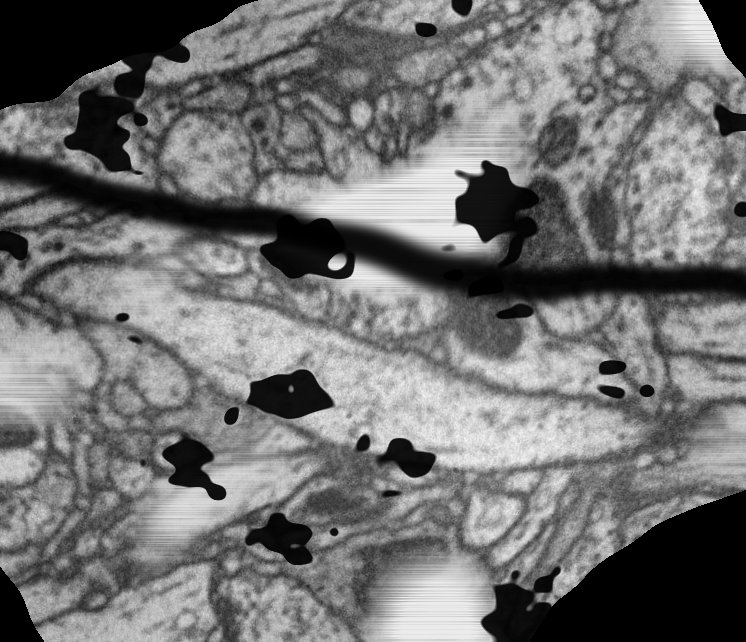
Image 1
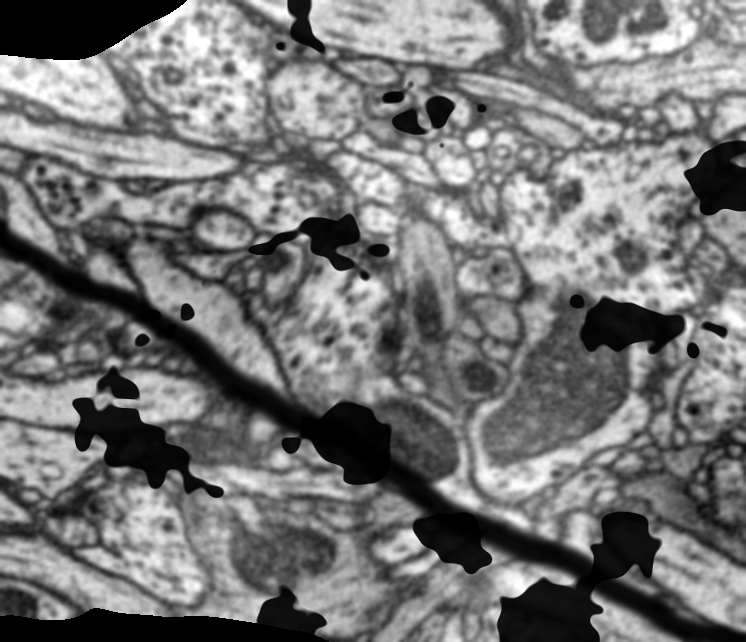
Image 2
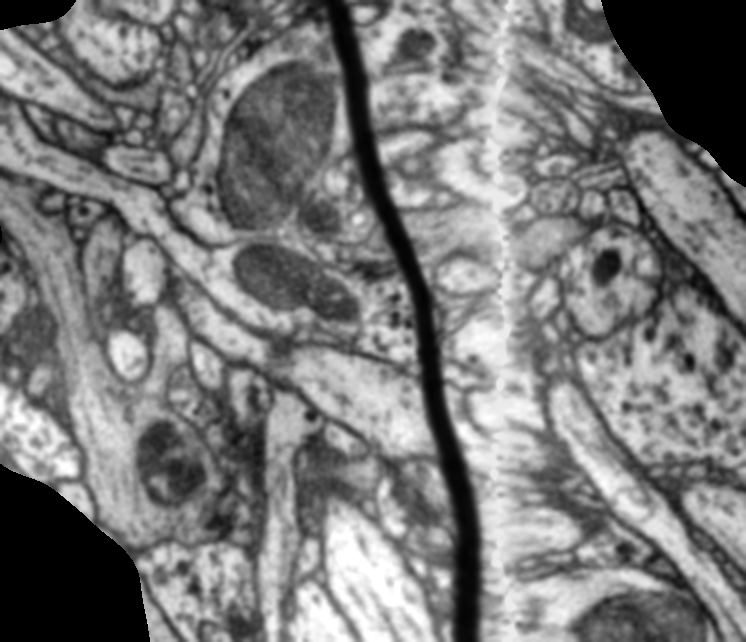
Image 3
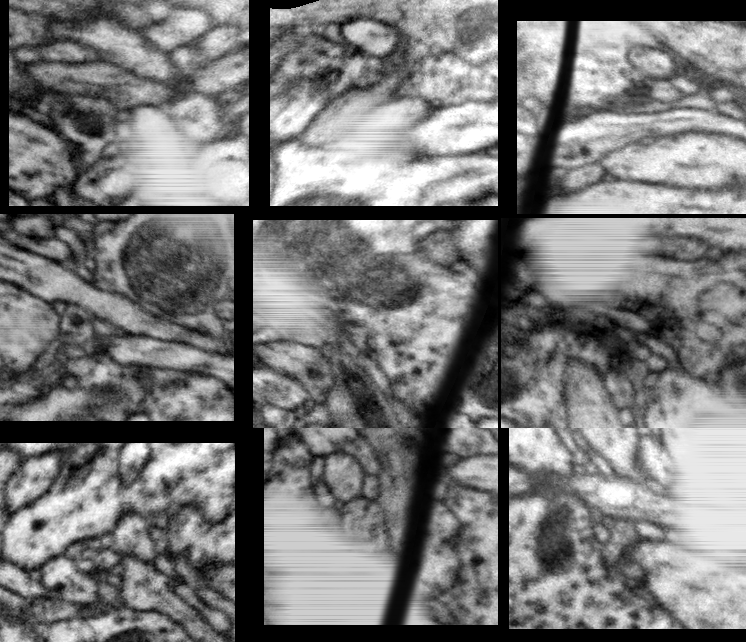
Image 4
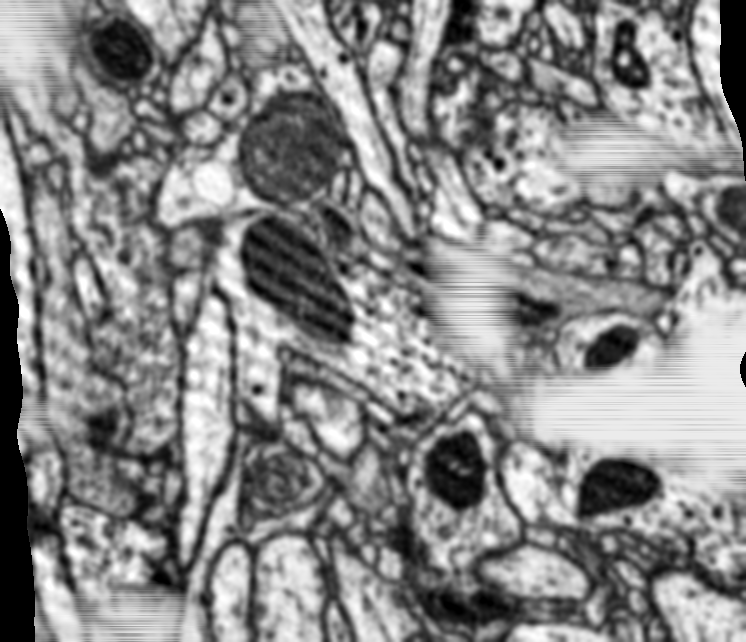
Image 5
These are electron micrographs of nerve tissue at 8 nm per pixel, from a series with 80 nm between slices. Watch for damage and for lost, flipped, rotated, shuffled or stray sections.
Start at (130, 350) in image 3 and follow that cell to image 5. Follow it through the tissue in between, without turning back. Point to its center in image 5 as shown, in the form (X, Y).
(85, 281)

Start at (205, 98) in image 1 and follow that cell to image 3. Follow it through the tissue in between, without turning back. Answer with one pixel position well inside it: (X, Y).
(626, 208)

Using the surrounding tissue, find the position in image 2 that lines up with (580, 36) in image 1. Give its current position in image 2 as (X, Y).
(683, 185)

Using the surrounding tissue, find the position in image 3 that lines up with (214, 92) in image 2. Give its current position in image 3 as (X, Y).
(664, 387)

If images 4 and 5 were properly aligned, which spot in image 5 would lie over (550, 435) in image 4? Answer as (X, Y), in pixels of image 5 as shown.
(528, 507)

